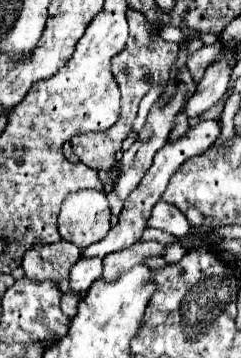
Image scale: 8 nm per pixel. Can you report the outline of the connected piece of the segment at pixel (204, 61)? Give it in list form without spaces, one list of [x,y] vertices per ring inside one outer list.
[[[218,40],[216,44],[202,46],[200,50],[196,50],[196,52],[190,56],[190,60],[188,60],[188,68],[190,68],[190,72],[192,72],[194,82],[200,82],[200,80],[202,80],[206,68],[208,68],[210,62],[220,54],[220,50],[222,50],[222,42]]]

